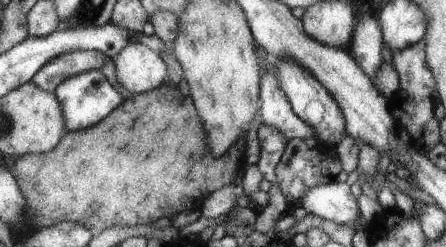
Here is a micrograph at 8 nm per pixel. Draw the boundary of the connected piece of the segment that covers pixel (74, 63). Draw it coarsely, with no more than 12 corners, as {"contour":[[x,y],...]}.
{"contour":[[71,51],[45,63],[30,82],[53,93],[69,77],[101,70],[109,55]]}

